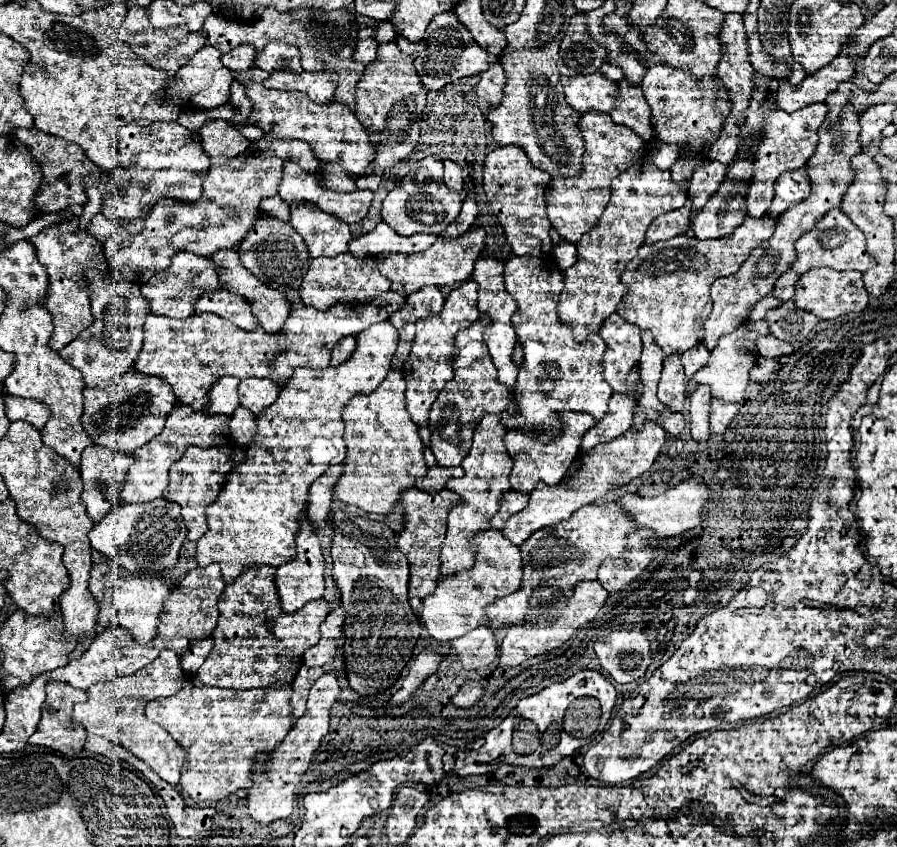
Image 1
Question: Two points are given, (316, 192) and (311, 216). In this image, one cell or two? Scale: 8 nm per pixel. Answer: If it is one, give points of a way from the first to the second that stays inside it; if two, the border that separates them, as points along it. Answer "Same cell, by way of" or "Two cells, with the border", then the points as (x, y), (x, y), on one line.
Two cells, with the border (290, 206), (300, 202), (312, 203), (319, 207), (319, 209), (329, 212), (331, 215), (336, 215), (345, 223), (350, 224)

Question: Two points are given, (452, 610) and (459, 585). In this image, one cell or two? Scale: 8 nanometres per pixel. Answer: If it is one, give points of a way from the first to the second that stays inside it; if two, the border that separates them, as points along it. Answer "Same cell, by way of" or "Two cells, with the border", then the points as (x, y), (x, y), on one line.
Same cell, by way of (450, 595)

